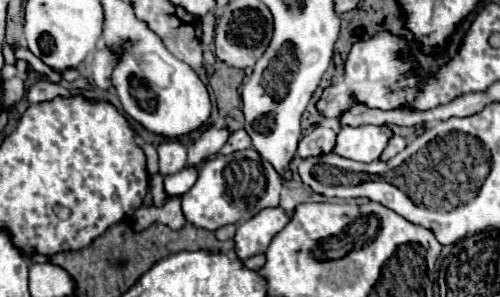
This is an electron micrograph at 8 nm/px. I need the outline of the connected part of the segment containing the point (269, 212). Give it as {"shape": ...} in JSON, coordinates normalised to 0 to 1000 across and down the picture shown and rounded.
{"shape":[[[562,697],[526,704],[506,737],[482,751],[470,785],[470,859],[490,879],[506,859],[530,852],[542,805],[574,758],[582,710],[566,710]]]}

